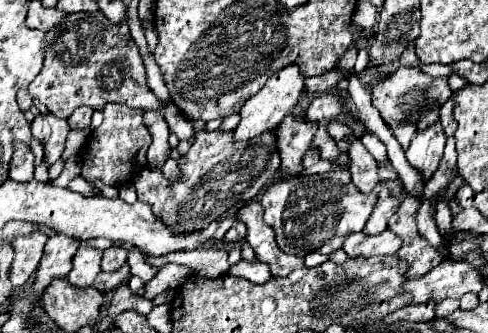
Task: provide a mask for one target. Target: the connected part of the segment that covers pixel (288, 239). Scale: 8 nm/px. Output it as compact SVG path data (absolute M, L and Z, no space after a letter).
M329 172L329 174L313 174L313 176L297 176L289 180L277 180L265 188L261 204L265 208L265 222L275 230L277 244L285 254L307 256L311 252L331 254L341 248L345 236L353 232L361 232L365 222L373 212L373 204L381 188L389 188L395 196L401 192L397 180L389 180L389 184L381 182L375 192L363 194L351 182L351 174Z

